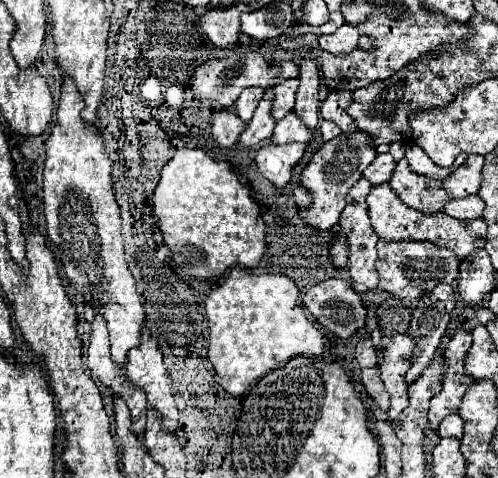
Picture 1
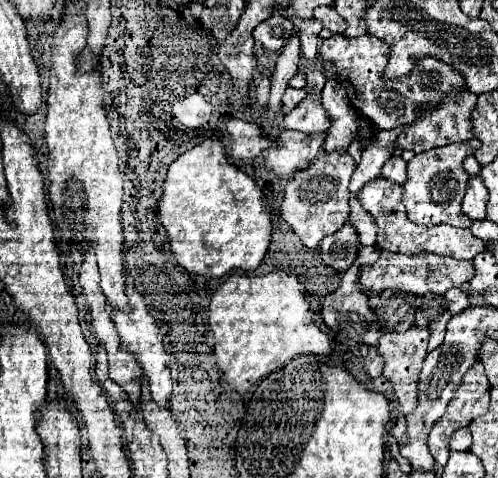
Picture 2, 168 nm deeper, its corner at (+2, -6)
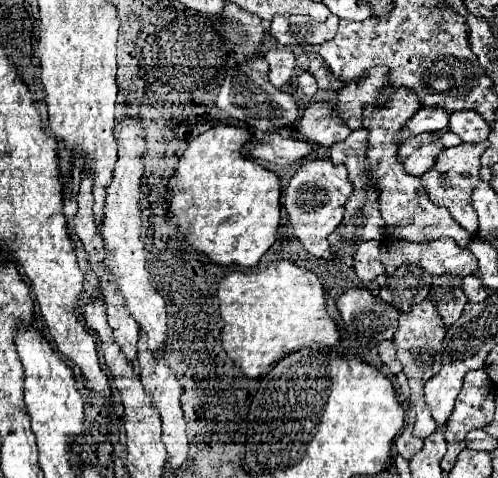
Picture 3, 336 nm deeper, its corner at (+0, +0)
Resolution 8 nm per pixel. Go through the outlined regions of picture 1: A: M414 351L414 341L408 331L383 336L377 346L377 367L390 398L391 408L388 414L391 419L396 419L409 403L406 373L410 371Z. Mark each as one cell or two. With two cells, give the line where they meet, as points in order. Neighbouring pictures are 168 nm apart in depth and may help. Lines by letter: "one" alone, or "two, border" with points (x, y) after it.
A: one

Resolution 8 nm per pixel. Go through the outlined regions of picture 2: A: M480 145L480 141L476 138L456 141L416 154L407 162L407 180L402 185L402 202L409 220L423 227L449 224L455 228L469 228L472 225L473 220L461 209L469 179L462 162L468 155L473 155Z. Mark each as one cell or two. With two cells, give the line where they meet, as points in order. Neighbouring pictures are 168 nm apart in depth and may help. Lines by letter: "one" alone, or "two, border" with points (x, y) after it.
A: one

